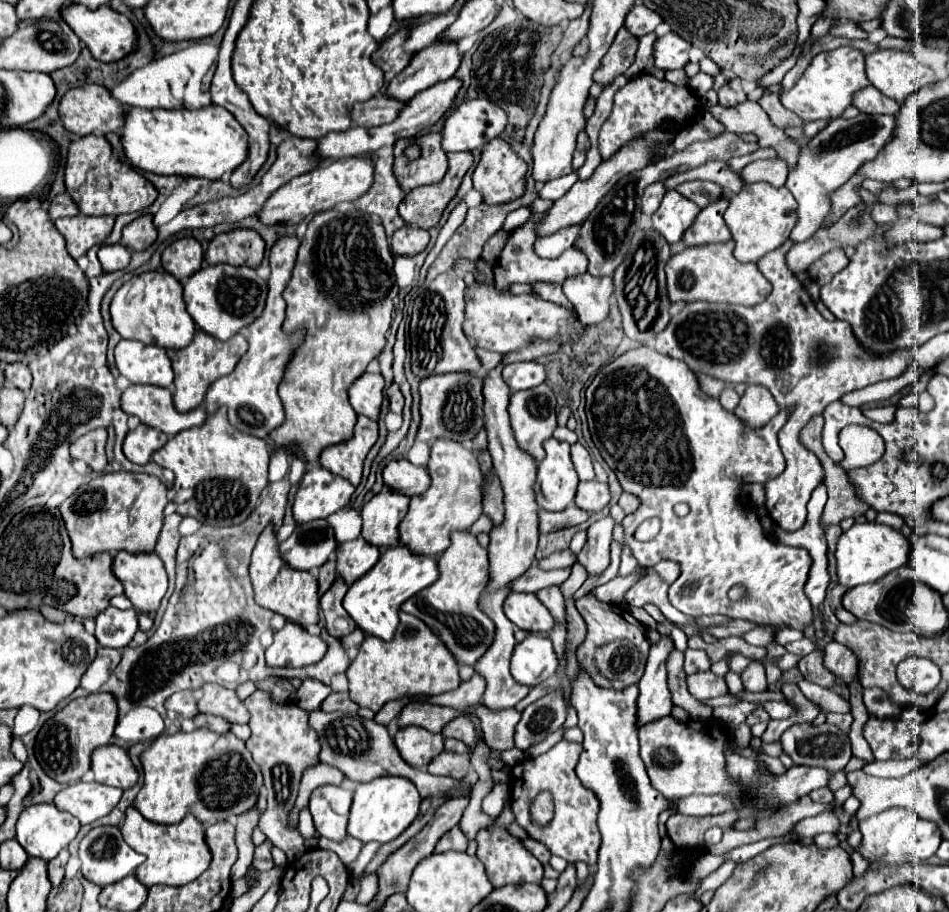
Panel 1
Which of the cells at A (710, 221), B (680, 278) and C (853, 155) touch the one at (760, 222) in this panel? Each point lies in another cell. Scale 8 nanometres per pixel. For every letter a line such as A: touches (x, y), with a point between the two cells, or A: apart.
A: touches (724, 218)
B: touches (738, 259)
C: touches (796, 208)

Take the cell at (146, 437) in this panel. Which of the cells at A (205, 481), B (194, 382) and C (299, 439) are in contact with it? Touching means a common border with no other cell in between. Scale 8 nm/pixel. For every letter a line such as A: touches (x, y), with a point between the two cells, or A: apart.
A: touches (158, 448)
B: apart
C: apart

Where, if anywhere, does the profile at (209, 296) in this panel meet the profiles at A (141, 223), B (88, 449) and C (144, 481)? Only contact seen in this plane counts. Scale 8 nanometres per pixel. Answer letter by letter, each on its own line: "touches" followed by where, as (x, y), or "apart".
A: apart
B: apart
C: apart

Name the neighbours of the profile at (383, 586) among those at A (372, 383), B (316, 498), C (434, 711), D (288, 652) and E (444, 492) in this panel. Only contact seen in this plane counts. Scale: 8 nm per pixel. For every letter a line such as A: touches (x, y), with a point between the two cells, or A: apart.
A: apart
B: apart
C: apart
D: apart
E: touches (417, 552)

